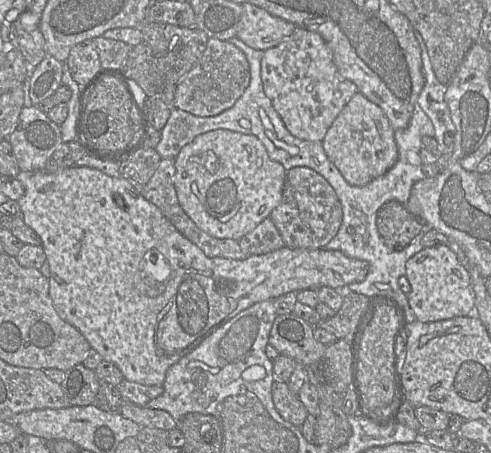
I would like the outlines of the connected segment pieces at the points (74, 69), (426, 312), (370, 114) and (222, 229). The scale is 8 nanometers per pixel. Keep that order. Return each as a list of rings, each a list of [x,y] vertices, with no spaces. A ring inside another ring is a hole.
[[[92,39],[73,46],[65,63],[67,63],[73,79],[81,88],[89,85],[105,70],[105,68],[101,67],[95,41]]]
[[[449,247],[423,248],[406,262],[405,275],[411,286],[407,299],[417,321],[436,322],[475,312],[475,293],[469,271]]]
[[[357,92],[328,129],[322,145],[329,160],[351,186],[365,186],[383,176],[398,160],[395,130],[384,111]]]
[[[216,129],[198,135],[175,158],[174,187],[186,214],[207,234],[239,241],[254,230],[280,204],[286,170],[270,159],[263,143],[254,135]]]

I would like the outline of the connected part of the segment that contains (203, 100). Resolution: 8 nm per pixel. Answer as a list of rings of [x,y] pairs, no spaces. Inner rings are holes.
[[[209,38],[195,66],[176,85],[173,107],[200,117],[216,116],[232,107],[250,83],[250,66],[245,54],[228,40]]]

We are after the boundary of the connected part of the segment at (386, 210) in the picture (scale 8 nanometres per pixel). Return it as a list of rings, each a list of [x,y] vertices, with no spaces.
[[[388,201],[377,212],[376,224],[383,243],[393,251],[407,247],[425,224],[397,201]]]

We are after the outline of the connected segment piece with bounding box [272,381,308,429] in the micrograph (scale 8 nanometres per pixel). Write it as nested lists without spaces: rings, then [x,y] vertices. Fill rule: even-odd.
[[[273,382],[272,400],[282,418],[300,429],[308,412],[298,396],[291,392],[286,382]]]

